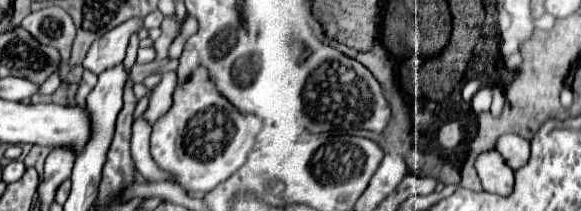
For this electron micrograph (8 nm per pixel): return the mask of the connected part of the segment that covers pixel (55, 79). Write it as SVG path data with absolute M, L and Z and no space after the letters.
M63 61L59 63L59 69L57 69L57 71L55 71L55 73L53 73L53 75L51 75L51 77L49 77L45 83L43 83L43 87L41 87L41 93L43 93L43 95L49 95L49 93L53 93L53 91L55 91L55 89L61 85L61 79L59 79L61 65L63 65Z

